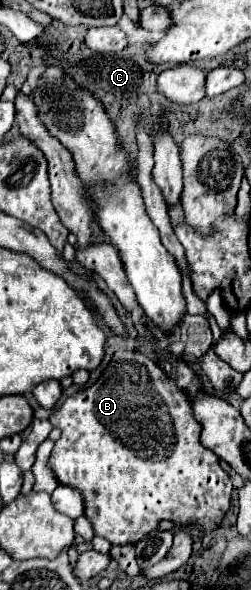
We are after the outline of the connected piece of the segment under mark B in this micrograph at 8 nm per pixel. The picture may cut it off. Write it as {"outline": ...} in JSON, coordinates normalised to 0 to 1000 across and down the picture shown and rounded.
{"outline":[[[470,595],[470,598],[454,598],[438,619],[406,632],[406,639],[367,656],[327,659],[327,663],[279,669],[247,686],[231,686],[215,693],[215,700],[191,707],[191,714],[207,717],[207,724],[231,724],[247,731],[247,737],[215,751],[215,761],[207,761],[207,771],[199,771],[199,792],[207,792],[215,805],[223,805],[223,812],[247,822],[295,825],[295,829],[311,829],[335,839],[335,856],[343,856],[335,873],[375,890],[382,907],[414,910],[446,924],[534,924],[534,920],[550,920],[574,907],[590,907],[598,900],[614,900],[645,880],[685,883],[701,893],[757,893],[765,890],[765,893],[789,893],[797,900],[821,900],[821,903],[876,893],[876,886],[884,886],[884,880],[892,880],[892,873],[900,873],[900,866],[916,859],[924,812],[884,795],[876,778],[845,764],[829,764],[821,758],[805,758],[805,751],[797,751],[797,731],[805,731],[805,724],[765,707],[765,693],[757,693],[749,673],[725,663],[709,663],[693,642],[661,639],[661,632],[606,608],[574,605],[550,595]]]}

